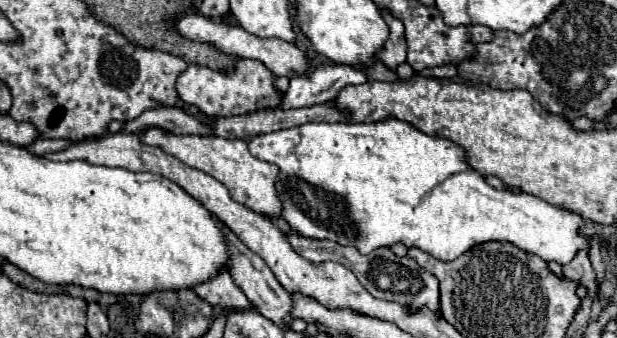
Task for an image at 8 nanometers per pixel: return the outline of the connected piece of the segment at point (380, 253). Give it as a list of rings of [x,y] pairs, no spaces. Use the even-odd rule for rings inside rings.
[[[286,234],[286,240],[290,246],[308,262],[322,264],[322,262],[338,262],[354,272],[354,276],[360,280],[360,284],[376,298],[392,300],[398,304],[404,304],[410,312],[418,312],[422,306],[430,308],[438,318],[440,314],[440,284],[434,274],[420,268],[418,262],[410,256],[396,256],[390,248],[376,248],[370,254],[360,254],[354,246],[340,246],[332,240],[316,240],[316,238],[304,238],[298,234]]]

